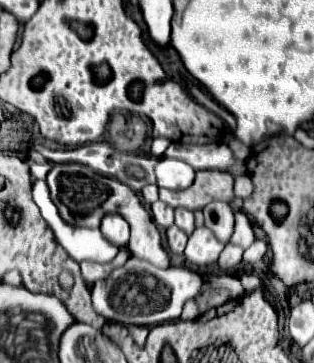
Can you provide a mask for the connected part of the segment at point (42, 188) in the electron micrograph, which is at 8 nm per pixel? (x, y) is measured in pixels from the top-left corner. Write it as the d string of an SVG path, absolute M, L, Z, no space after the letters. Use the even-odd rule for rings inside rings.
M35 181L33 183L33 199L41 209L43 219L47 221L47 225L51 227L57 243L61 243L61 247L65 251L71 251L75 261L97 261L97 263L111 263L117 255L119 249L113 247L113 251L109 251L109 241L105 241L105 237L101 235L99 229L87 229L87 227L73 227L69 223L65 223L55 207L55 203L51 201L49 195L49 187L47 183Z

